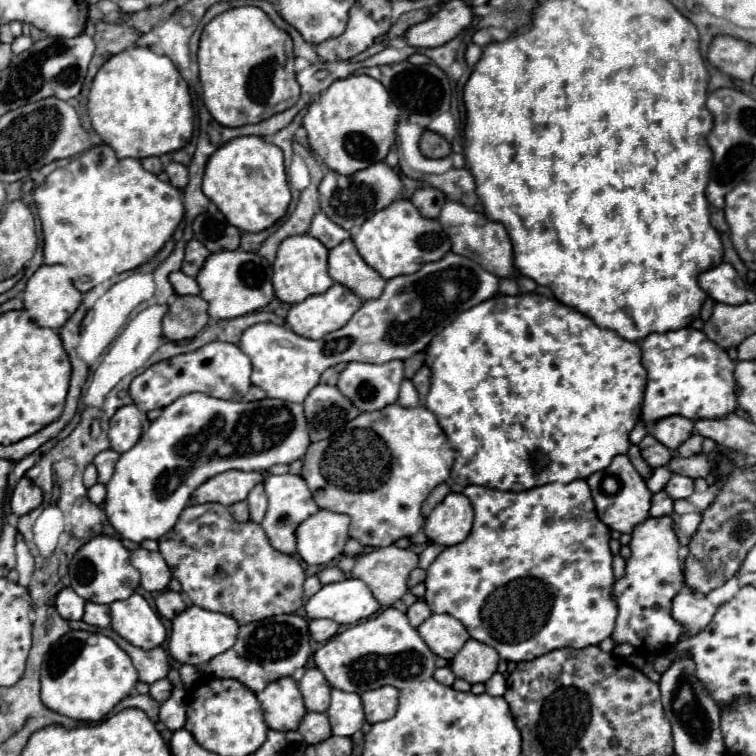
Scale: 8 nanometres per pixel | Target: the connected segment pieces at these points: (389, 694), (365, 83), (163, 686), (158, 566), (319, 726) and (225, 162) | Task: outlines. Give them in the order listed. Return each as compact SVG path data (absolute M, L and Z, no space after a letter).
M382 686L362 694L364 714L368 724L390 720L398 710L398 690L394 686Z
M366 74L336 80L316 102L308 106L302 126L308 132L310 148L338 174L354 174L376 162L382 162L396 140L398 106L390 100L388 90Z
M158 680L150 686L150 696L152 700L156 702L164 702L170 698L170 692L172 692L172 684L168 680Z
M136 548L132 552L132 566L140 572L140 586L148 592L162 592L168 588L172 580L172 572L164 562L160 552L148 552L144 548Z
M308 712L298 726L298 732L304 736L308 744L318 744L332 736L328 716L322 712Z
M260 136L234 138L218 148L206 164L202 192L242 232L262 232L274 226L290 206L290 188L282 150Z

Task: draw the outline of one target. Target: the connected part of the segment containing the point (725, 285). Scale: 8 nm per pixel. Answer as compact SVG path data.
M726 262L702 272L698 282L700 282L700 288L716 302L724 302L724 304L746 302L746 284L738 276L738 272Z

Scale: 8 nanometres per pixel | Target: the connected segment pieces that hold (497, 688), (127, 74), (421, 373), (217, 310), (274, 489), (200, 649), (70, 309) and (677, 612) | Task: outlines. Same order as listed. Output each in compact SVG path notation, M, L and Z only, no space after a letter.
M496 672L488 682L486 682L486 694L490 696L502 696L506 692L506 680L500 672Z
M130 46L104 62L90 88L88 116L96 134L116 152L118 158L148 158L176 152L186 146L194 130L194 110L188 82L178 74L168 56L158 56L144 46Z
M422 366L422 368L416 372L416 376L412 378L412 382L414 382L414 386L416 386L420 398L426 398L426 394L428 394L428 388L430 388L430 374L432 374L430 368L428 368L428 366Z
M224 250L210 254L204 262L204 266L198 272L198 284L202 290L202 298L208 302L208 314L212 318L232 320L250 312L262 310L272 298L272 266L266 258L244 252L244 250Z
M282 474L282 476L268 476L264 480L264 490L268 496L268 512L262 520L262 528L270 540L270 544L284 552L284 554L294 554L296 552L296 538L294 538L294 530L296 526L306 520L308 516L312 516L314 512L318 512L316 502L312 500L312 494L306 486L306 482L300 476L294 474Z
M190 606L172 620L168 652L180 664L202 666L202 664L210 662L214 656L232 648L236 642L236 636L238 636L238 622L232 616L222 614L222 612L210 612L200 606Z
M60 264L54 266L40 266L32 278L26 284L26 290L22 294L24 300L24 308L28 312L28 316L32 318L32 322L36 322L36 326L40 328L62 328L64 322L76 312L76 308L82 302L82 292L78 292L68 276L68 270Z
M684 590L672 600L672 616L684 626L684 634L696 634L704 630L710 624L714 612L716 606L698 592Z

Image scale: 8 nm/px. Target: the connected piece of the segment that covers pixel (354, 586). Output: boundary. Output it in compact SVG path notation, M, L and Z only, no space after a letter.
M350 578L322 586L306 604L308 618L330 618L338 624L358 624L380 610L364 582Z

